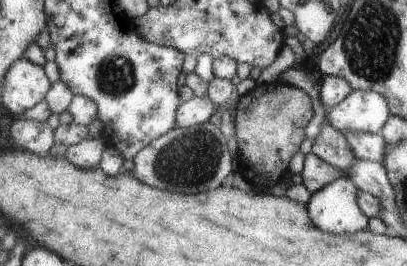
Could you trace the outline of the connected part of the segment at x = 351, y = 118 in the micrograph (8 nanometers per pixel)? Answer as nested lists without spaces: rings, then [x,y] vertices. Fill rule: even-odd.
[[[354,89],[352,94],[345,100],[342,100],[338,106],[329,110],[329,114],[330,122],[334,124],[334,127],[346,135],[348,132],[356,132],[356,134],[378,134],[391,118],[389,101],[382,94],[361,89]]]

